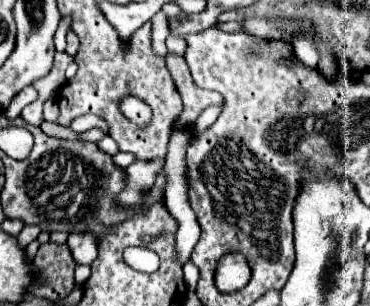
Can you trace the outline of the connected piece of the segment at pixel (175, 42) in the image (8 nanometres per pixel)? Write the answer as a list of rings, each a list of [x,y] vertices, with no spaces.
[[[173,34],[167,36],[167,50],[169,52],[175,52],[175,54],[181,54],[183,56],[185,54],[185,46],[187,44],[185,44],[185,40],[181,36],[173,36]]]

